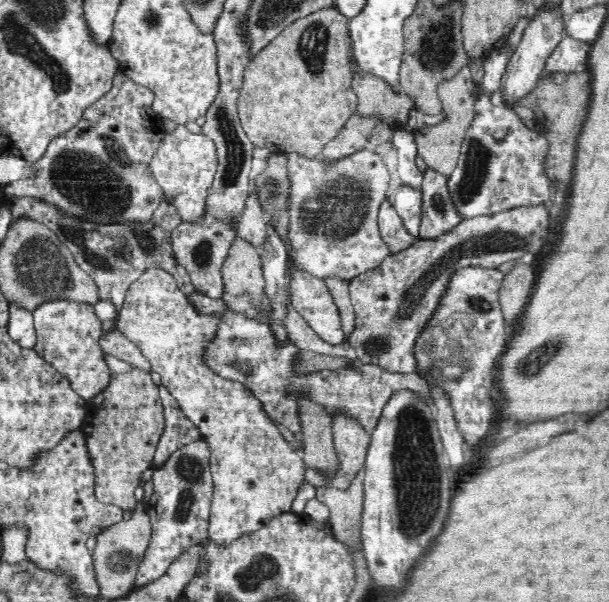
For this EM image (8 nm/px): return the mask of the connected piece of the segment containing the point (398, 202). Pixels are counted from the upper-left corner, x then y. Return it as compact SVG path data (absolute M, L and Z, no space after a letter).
M402 184L395 190L394 194L388 196L388 200L401 216L406 230L414 236L419 236L423 207L423 193L420 187Z

